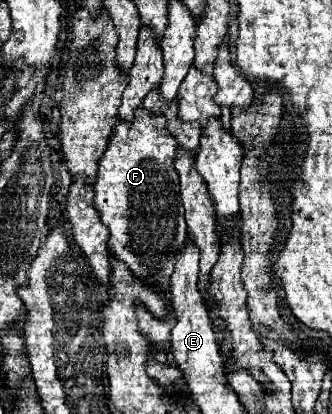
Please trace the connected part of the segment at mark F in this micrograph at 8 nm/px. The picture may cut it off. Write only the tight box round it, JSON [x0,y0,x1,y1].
[94,108,188,354]

